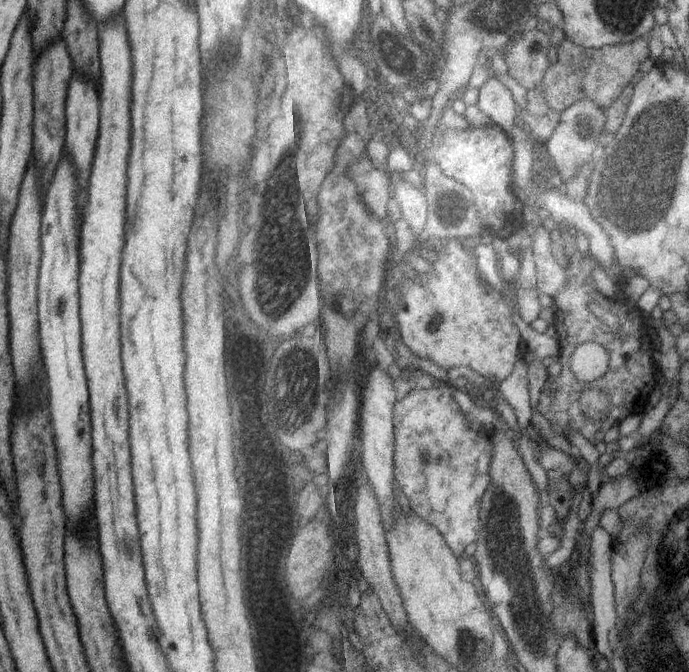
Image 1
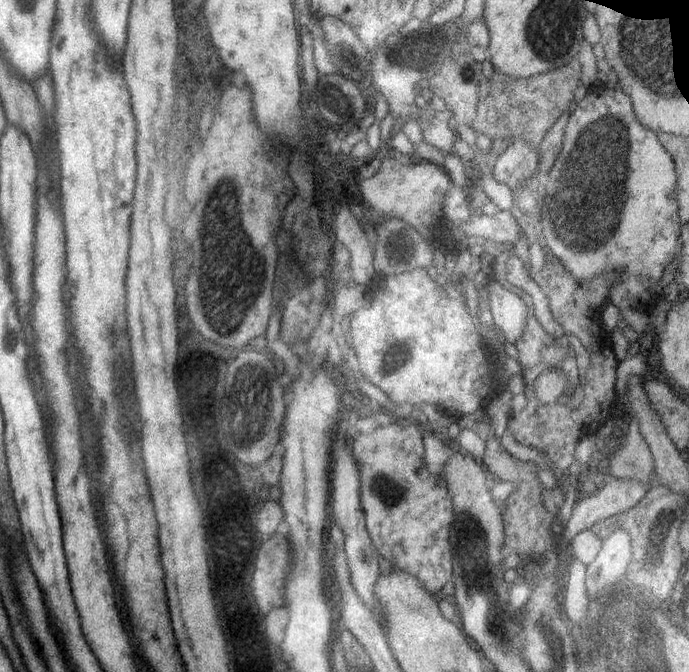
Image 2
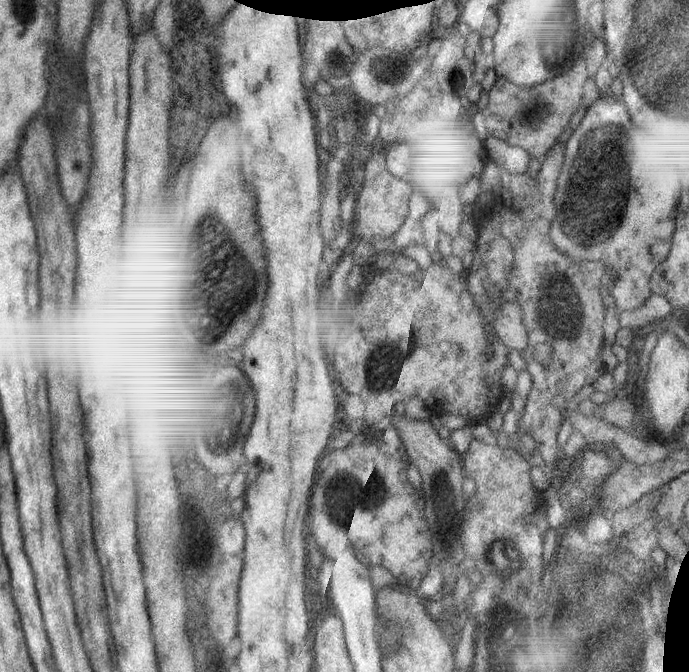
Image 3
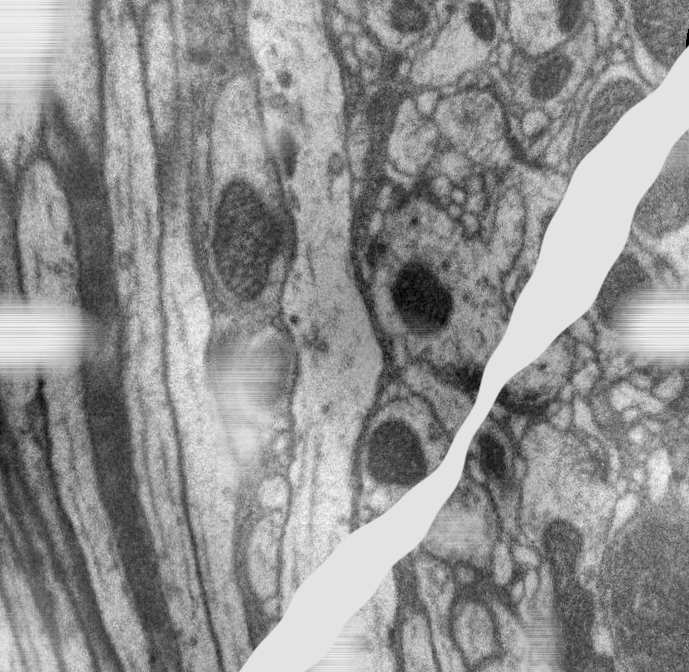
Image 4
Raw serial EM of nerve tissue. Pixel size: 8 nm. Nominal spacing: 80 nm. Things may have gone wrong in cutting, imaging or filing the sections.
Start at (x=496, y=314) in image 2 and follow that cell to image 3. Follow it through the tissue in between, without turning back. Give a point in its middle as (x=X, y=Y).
(x=508, y=330)

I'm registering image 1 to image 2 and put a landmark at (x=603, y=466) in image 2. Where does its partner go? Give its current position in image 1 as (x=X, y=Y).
(x=635, y=446)

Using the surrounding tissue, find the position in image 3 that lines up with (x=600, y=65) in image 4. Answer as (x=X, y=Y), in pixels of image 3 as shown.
(x=587, y=109)

